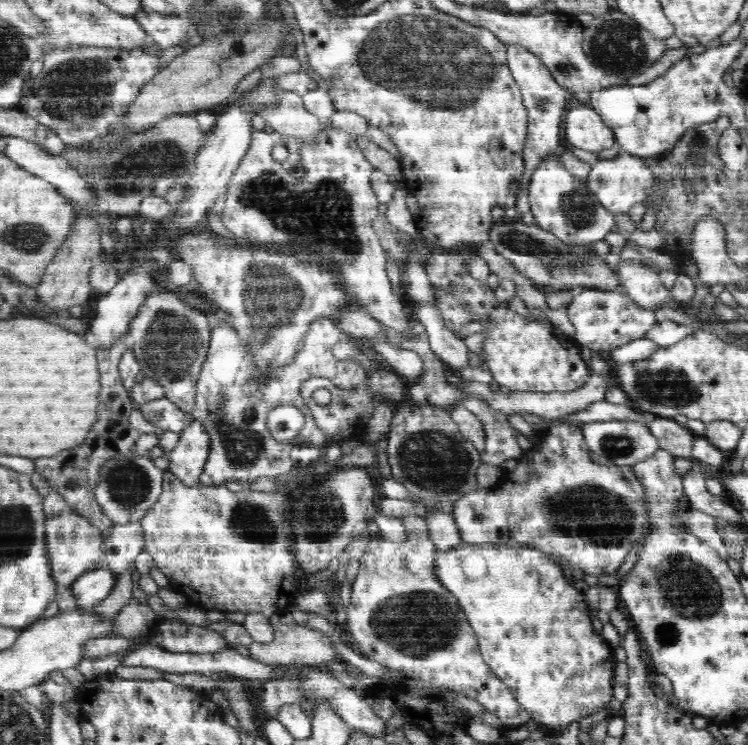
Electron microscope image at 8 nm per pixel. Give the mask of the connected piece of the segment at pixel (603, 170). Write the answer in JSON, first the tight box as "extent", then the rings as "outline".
{"extent":[584,151,654,215],"outline":[[[620,151],[615,159],[598,160],[591,165],[590,172],[584,180],[594,198],[613,215],[628,214],[636,202],[642,202],[653,191],[654,173],[648,168],[642,156],[632,156]]]}

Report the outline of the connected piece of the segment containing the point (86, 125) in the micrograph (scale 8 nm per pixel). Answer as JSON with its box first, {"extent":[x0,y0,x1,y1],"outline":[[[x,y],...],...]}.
{"extent":[21,46,160,146],"outline":[[[72,46],[43,56],[43,68],[32,84],[30,96],[21,100],[24,111],[53,130],[67,146],[93,145],[119,125],[129,103],[160,70],[160,51],[97,46]]]}

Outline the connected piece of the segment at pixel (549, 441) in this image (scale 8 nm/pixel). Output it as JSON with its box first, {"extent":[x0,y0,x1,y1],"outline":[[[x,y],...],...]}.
{"extent":[451,424,649,577],"outline":[[[560,424],[558,426],[551,426],[546,432],[546,438],[538,439],[534,447],[524,451],[523,455],[518,459],[518,464],[514,470],[507,472],[507,482],[504,485],[499,485],[497,488],[476,489],[469,494],[466,494],[463,498],[460,498],[456,504],[454,504],[451,510],[461,540],[468,544],[510,544],[515,542],[516,544],[525,544],[532,548],[537,548],[540,552],[546,553],[546,555],[552,557],[556,561],[556,565],[562,566],[562,562],[566,562],[568,566],[574,570],[581,570],[586,575],[594,575],[600,577],[602,575],[615,574],[617,569],[626,560],[626,555],[632,550],[632,548],[642,543],[649,528],[647,528],[647,516],[646,509],[646,489],[642,487],[642,482],[638,481],[636,475],[634,475],[634,469],[632,467],[617,465],[608,467],[596,464],[590,456],[590,450],[588,449],[585,437],[582,430],[578,427],[572,427],[571,425]]]}

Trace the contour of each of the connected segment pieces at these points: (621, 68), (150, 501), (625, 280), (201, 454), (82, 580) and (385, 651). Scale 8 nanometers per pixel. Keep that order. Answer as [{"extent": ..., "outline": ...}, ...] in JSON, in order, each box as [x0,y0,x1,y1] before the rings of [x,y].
[{"extent":[582,9,667,79],"outline":[[[610,9],[607,14],[596,17],[590,25],[585,28],[584,42],[582,42],[582,44],[586,56],[592,61],[594,66],[597,66],[606,72],[606,74],[618,74],[618,76],[626,79],[645,74],[650,66],[654,66],[654,64],[666,54],[667,50],[665,39],[656,38],[650,31],[636,23],[634,18],[612,9]]]},{"extent":[94,449,164,525],"outline":[[[131,449],[124,456],[114,456],[98,472],[98,484],[94,497],[103,513],[115,525],[132,524],[139,520],[159,502],[163,492],[164,470],[156,468],[149,457],[135,456]]]},{"extent":[618,259,670,315],"outline":[[[621,259],[618,277],[625,295],[633,300],[634,304],[659,315],[658,306],[665,304],[670,291],[662,285],[658,269],[646,268],[642,261]]]},{"extent":[168,421,210,487],"outline":[[[193,421],[189,428],[180,435],[177,446],[169,453],[168,469],[170,473],[177,476],[182,484],[188,487],[199,485],[199,476],[202,474],[207,458],[210,454],[210,435],[198,421]]]},{"extent":[69,567,117,611],"outline":[[[104,567],[82,574],[69,586],[70,592],[76,597],[77,608],[92,611],[95,604],[110,594],[117,578]]]},{"extent":[345,515,531,728],"outline":[[[406,515],[402,518],[402,523],[405,528],[403,542],[390,542],[379,535],[373,535],[366,553],[359,560],[360,568],[351,584],[352,593],[345,619],[345,626],[352,634],[358,652],[370,660],[400,671],[405,677],[420,678],[434,684],[439,690],[458,692],[475,700],[486,711],[496,714],[504,726],[515,728],[531,725],[530,713],[522,708],[508,685],[485,663],[476,633],[460,608],[458,599],[436,578],[438,553],[435,542],[429,537],[425,517]]]}]

